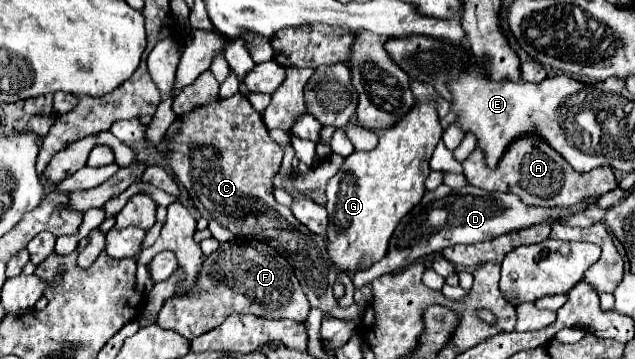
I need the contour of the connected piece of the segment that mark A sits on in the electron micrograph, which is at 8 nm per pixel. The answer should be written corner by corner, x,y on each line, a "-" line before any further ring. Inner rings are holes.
524,135
512,141
512,145
508,145
496,167
486,165
484,153
478,147
468,159
462,161
462,169
468,183
474,187
486,191
512,191
524,203
544,207
574,205
576,201
580,201
580,197
600,197
618,187
618,181
610,167
596,167
588,173
578,173
564,161
564,157
556,149
552,149
538,135

